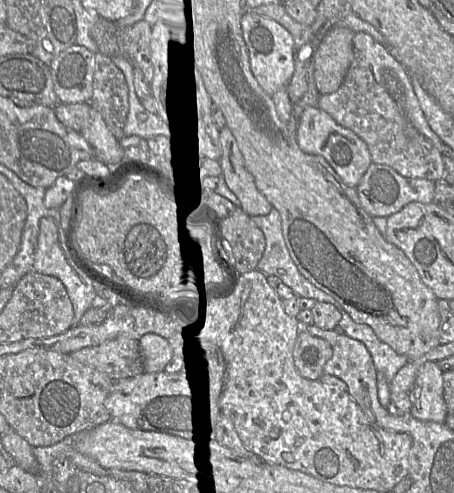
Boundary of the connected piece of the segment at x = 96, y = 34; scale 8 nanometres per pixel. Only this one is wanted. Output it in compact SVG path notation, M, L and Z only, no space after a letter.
M99 18L91 28L91 37L99 53L114 58L124 57L134 69L139 69L145 81L151 84L154 68L150 56L151 25L144 20L127 27Z

